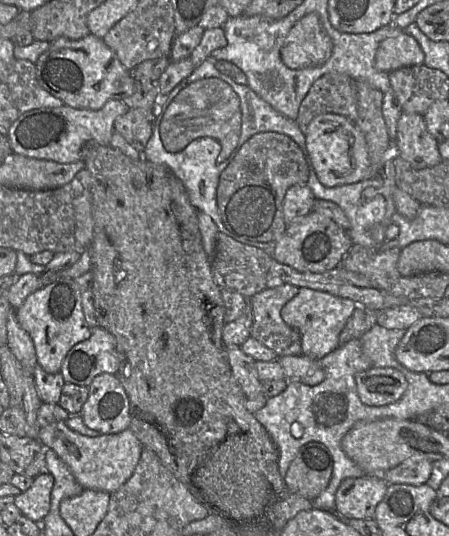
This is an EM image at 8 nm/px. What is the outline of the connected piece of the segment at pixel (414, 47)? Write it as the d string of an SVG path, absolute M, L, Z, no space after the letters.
M405 32L384 39L376 52L375 68L391 72L406 66L424 63L424 52L419 43Z

